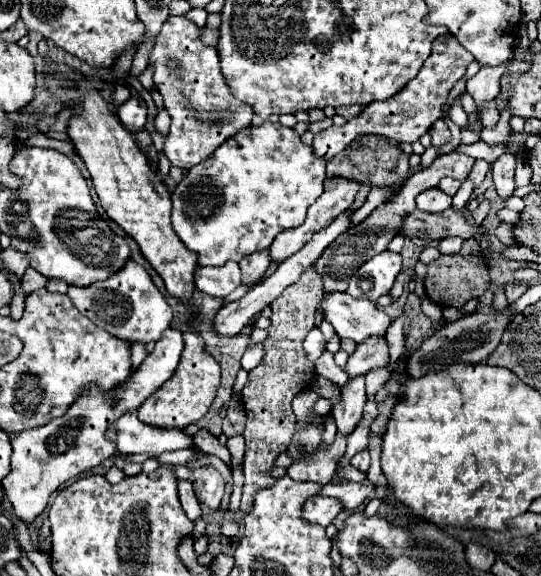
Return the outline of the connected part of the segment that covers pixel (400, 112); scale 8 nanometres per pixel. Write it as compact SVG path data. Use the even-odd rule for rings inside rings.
M451 34L439 36L433 42L431 56L425 60L423 70L419 70L419 76L413 82L409 82L399 94L395 94L395 98L365 106L365 110L357 118L347 120L347 124L331 126L329 130L319 132L317 138L311 144L313 154L317 158L329 162L331 158L335 158L341 150L345 150L361 134L387 136L387 138L393 138L399 144L417 142L423 134L429 132L429 128L433 126L435 120L443 118L443 106L447 102L447 96L449 96L451 88L465 76L465 70L471 62L473 62L471 54L467 54L467 50L463 50L463 46L459 46L455 36L451 36Z

